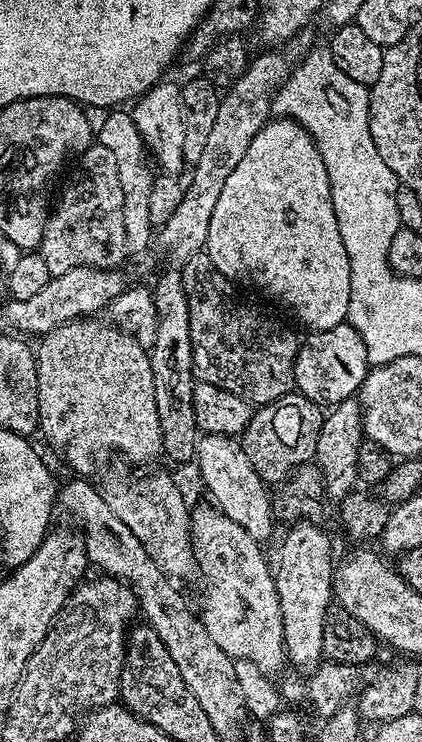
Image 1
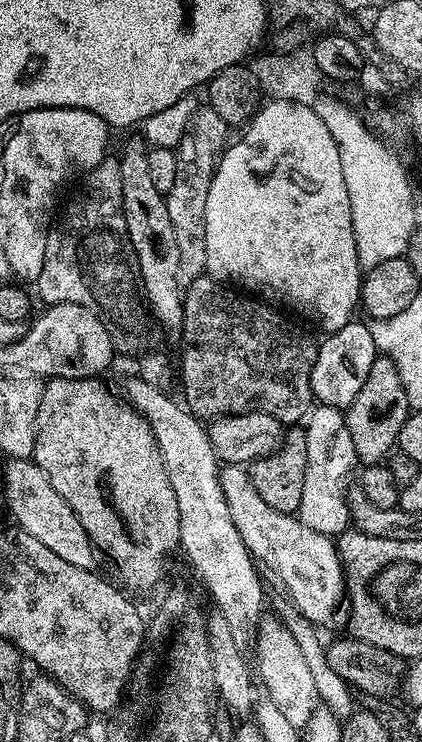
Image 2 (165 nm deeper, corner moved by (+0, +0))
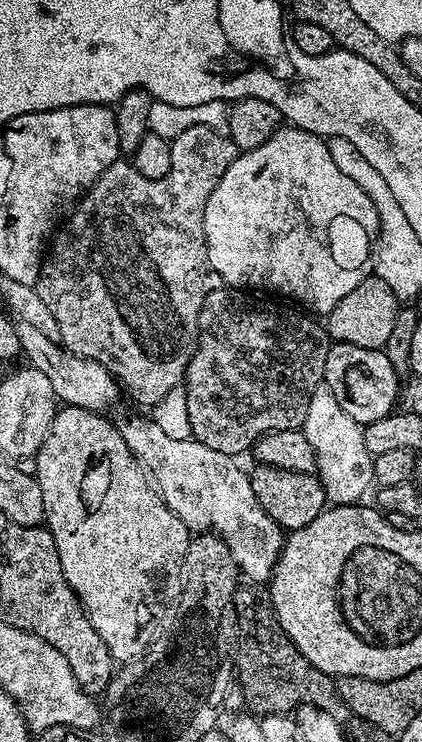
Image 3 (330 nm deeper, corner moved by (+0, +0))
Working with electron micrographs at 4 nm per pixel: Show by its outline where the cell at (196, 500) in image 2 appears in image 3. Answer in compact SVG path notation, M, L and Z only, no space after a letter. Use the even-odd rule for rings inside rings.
M27 322L17 323L16 329L23 355L28 355L32 359L29 361L40 368L42 374L46 374L46 378L50 378L50 386L54 386L54 394L61 405L103 413L108 410L104 408L110 407L115 402L118 381L104 366L90 358L76 356L59 343L48 340L44 334L34 330L34 326L29 326Z

